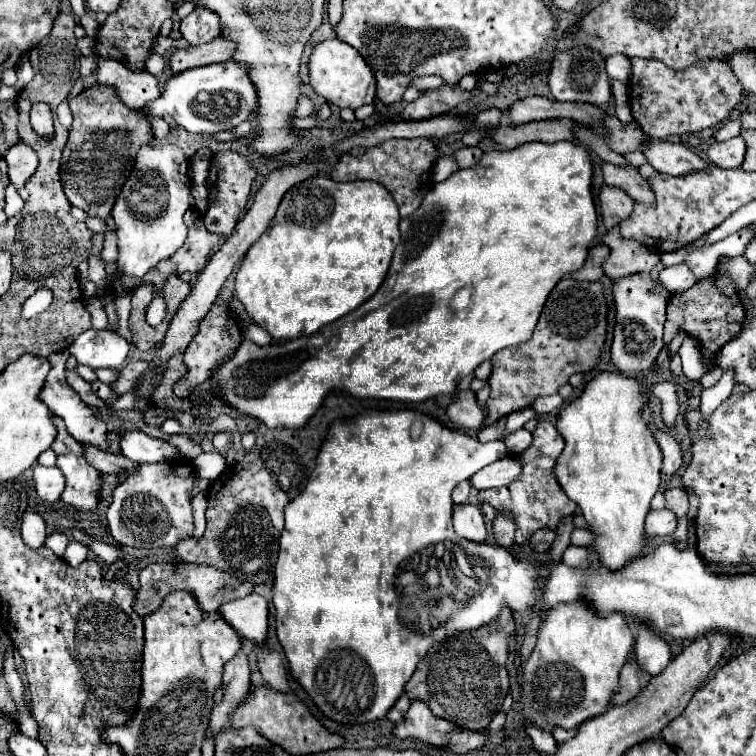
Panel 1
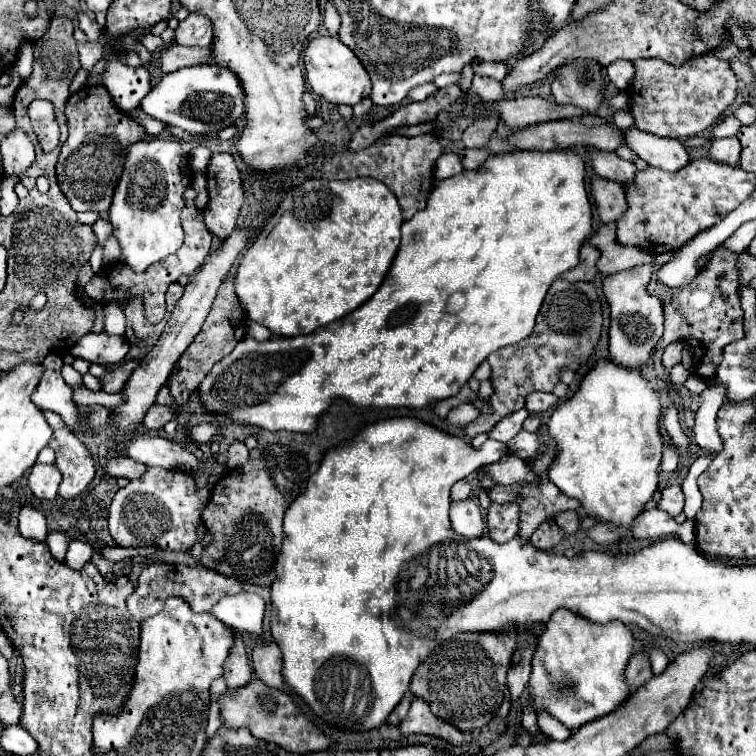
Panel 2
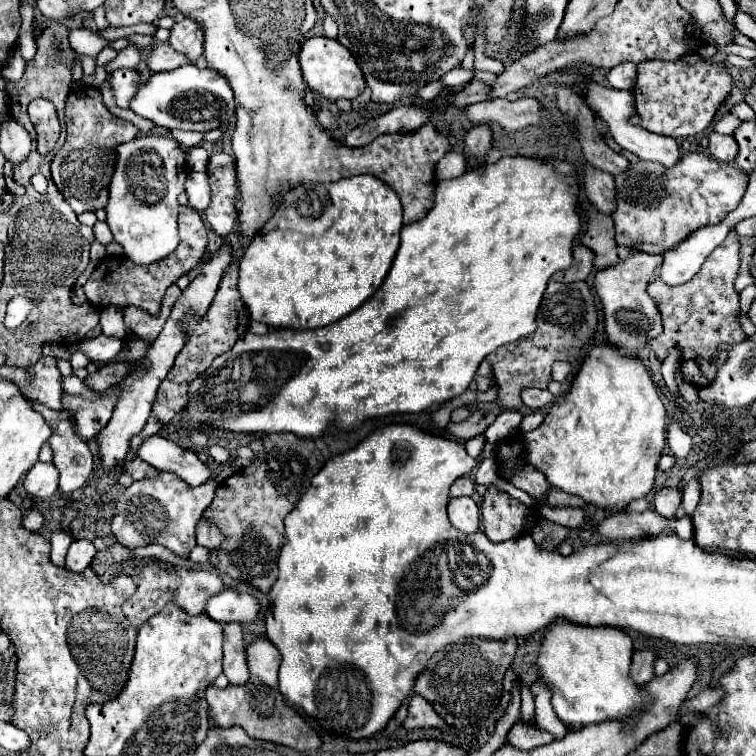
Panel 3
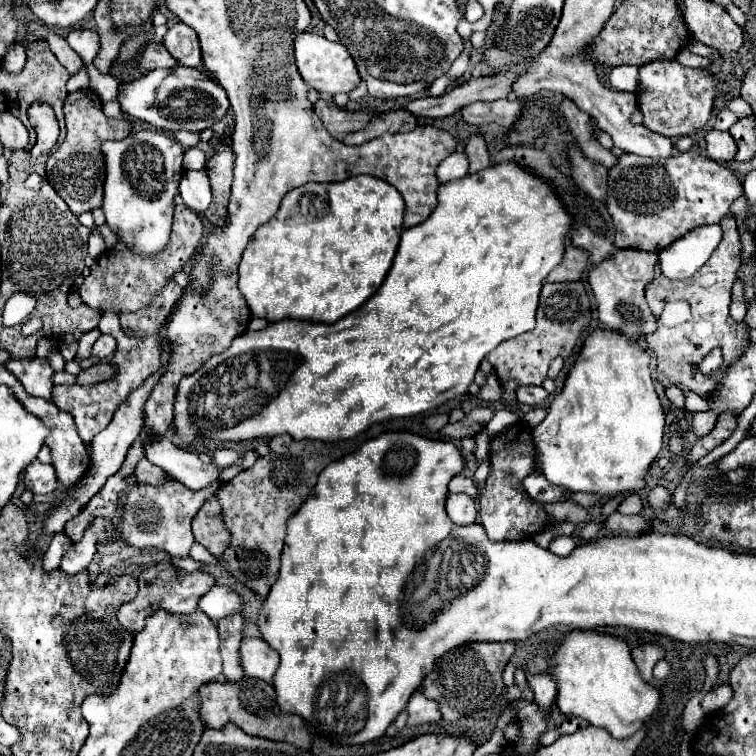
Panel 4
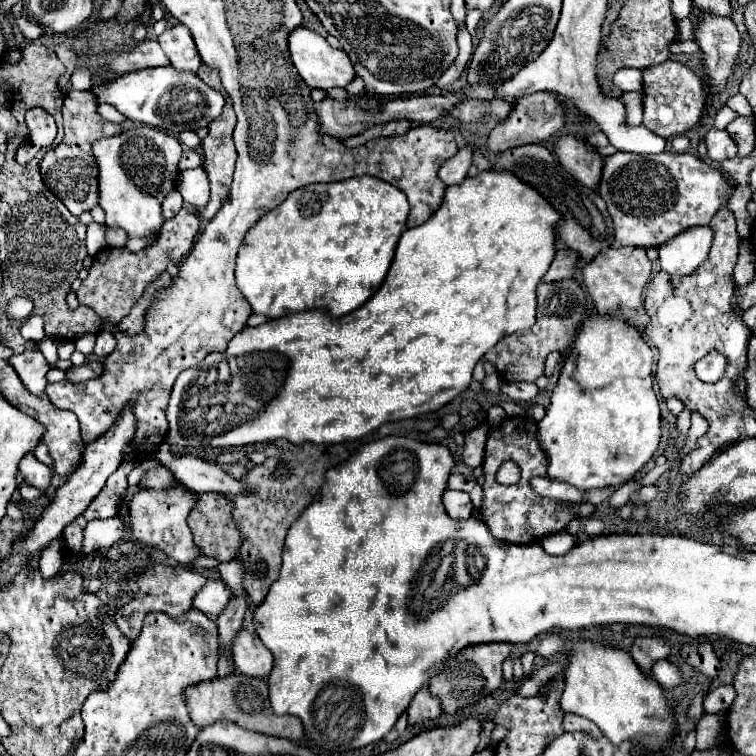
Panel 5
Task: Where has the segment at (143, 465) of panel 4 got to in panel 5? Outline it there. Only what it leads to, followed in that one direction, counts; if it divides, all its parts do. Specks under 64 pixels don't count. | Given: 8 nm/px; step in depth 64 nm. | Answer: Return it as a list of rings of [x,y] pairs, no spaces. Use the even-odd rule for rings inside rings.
[[[158,466],[154,470],[150,470],[146,476],[144,476],[144,486],[148,488],[154,488],[154,490],[168,490],[168,488],[174,488],[174,486],[182,486],[174,476],[172,472],[168,472],[168,468],[164,466]]]

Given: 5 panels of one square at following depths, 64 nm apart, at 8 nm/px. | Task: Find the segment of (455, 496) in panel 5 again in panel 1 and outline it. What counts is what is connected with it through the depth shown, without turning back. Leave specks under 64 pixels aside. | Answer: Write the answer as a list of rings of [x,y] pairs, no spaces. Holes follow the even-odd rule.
[[[462,504],[454,506],[452,512],[454,520],[454,530],[472,542],[484,542],[486,540],[486,526],[484,526],[484,516],[476,504]]]

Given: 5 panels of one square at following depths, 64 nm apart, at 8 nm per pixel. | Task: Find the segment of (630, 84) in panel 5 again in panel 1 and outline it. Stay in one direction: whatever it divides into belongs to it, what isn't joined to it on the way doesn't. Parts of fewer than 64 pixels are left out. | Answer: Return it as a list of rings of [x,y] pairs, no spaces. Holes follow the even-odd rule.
[[[614,54],[610,58],[606,58],[606,72],[612,80],[620,80],[620,82],[628,82],[632,70],[630,70],[630,58],[626,58],[624,54]]]

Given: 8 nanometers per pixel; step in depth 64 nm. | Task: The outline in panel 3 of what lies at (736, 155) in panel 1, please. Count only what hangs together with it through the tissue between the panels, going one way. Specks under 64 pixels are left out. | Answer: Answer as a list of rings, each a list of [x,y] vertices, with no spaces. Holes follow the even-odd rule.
[[[712,132],[708,136],[710,140],[710,156],[718,162],[726,162],[726,164],[732,164],[736,154],[738,154],[738,144],[734,140],[734,136],[726,136],[726,134],[718,134],[718,132]]]

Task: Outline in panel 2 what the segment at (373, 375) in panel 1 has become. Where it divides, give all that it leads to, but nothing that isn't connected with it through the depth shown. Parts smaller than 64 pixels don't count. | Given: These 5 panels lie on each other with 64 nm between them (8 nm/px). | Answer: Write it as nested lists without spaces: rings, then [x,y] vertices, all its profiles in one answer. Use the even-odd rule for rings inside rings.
[[[520,150],[512,154],[498,154],[488,158],[480,168],[476,170],[464,170],[452,178],[440,180],[436,188],[432,190],[428,198],[426,210],[418,212],[412,220],[402,224],[402,242],[398,248],[398,254],[392,262],[392,268],[384,280],[384,284],[378,288],[378,292],[362,304],[358,310],[350,312],[342,320],[336,320],[324,328],[318,328],[312,334],[304,336],[272,336],[264,342],[258,342],[250,336],[246,340],[240,340],[238,346],[218,360],[214,368],[204,376],[204,380],[198,384],[198,396],[200,402],[204,404],[206,412],[210,414],[224,414],[232,422],[246,424],[246,426],[258,426],[270,432],[278,430],[288,430],[288,432],[314,432],[318,426],[320,414],[328,412],[332,402],[336,398],[344,398],[348,404],[354,406],[364,406],[364,408],[422,408],[430,402],[438,402],[450,396],[456,396],[458,390],[472,378],[474,370],[498,348],[516,344],[524,338],[528,338],[534,330],[534,320],[538,316],[538,310],[542,306],[542,300],[550,288],[550,284],[566,270],[574,268],[578,264],[580,256],[580,246],[588,240],[592,226],[590,226],[590,202],[586,196],[584,188],[584,160],[578,154],[564,152],[564,150],[554,150],[554,152],[540,152],[540,150]],[[454,292],[464,292],[466,304],[458,314],[446,312],[446,302],[450,294]]]

